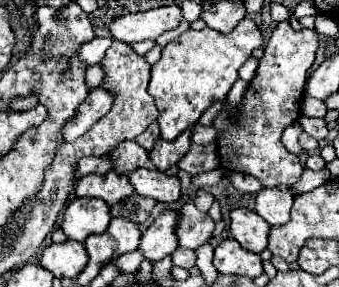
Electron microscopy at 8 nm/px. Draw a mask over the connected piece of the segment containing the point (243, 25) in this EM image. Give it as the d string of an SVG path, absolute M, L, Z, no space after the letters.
M243 18L229 34L221 34L211 28L187 30L177 40L169 42L163 48L159 62L151 66L149 82L149 94L155 98L159 108L157 122L161 138L175 140L183 130L193 128L209 106L227 96L239 78L239 68L251 58L251 52L261 46L263 36L257 24L249 18Z

